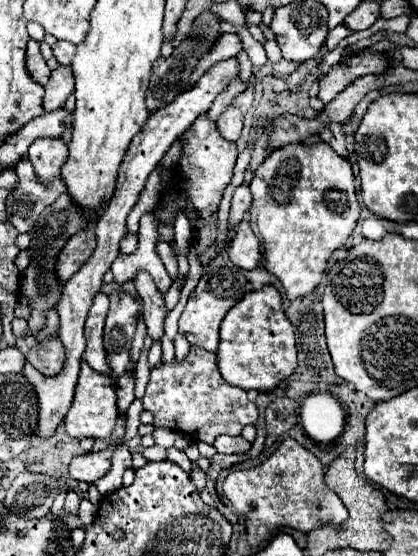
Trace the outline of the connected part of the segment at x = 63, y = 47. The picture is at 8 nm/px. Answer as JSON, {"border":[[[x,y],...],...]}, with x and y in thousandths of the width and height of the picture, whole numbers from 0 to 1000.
{"border":[[[136,76],[136,79],[127,83],[127,101],[132,101],[132,108],[136,108],[141,115],[151,115],[151,119],[165,119],[165,115],[170,115],[175,97],[179,97],[179,83],[165,79],[165,76]]]}

